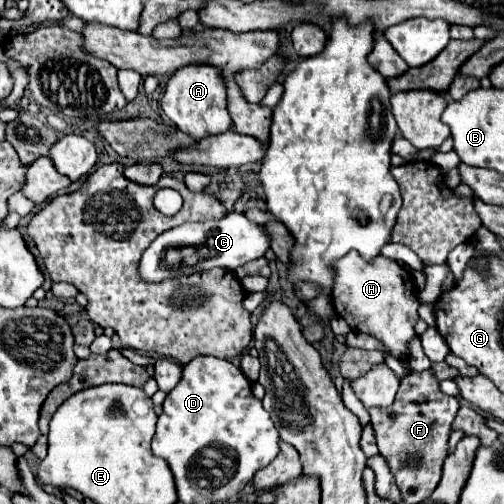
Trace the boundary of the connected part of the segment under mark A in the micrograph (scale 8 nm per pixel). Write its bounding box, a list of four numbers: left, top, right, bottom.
[160,65,232,141]

